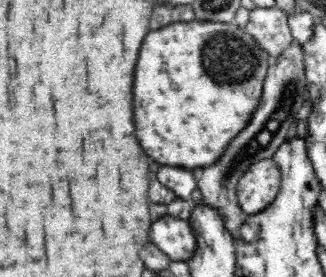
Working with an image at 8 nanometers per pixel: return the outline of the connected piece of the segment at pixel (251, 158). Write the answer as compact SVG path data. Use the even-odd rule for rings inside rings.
M293 41L292 46L271 63L264 80L261 103L259 103L257 111L253 113L253 117L249 119L251 121L249 127L243 129L239 133L239 137L235 137L235 141L231 141L231 145L225 149L223 157L215 165L205 167L203 176L198 181L198 189L202 193L202 199L223 214L226 226L230 229L235 242L239 237L239 227L243 225L243 221L248 217L241 210L237 201L236 189L239 177L245 173L247 167L252 163L274 156L278 147L285 143L285 137L287 137L287 131L293 123L295 113L299 111L299 107L305 101L309 100L309 92L305 88L305 71L301 61L303 59L301 53L303 53L301 44Z

